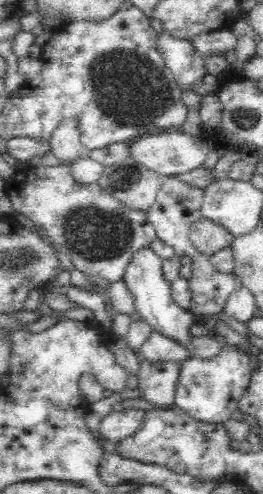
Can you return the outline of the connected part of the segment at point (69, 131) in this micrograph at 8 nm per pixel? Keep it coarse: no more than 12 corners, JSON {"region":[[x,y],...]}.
{"region":[[63,121],[50,141],[57,163],[69,166],[85,151],[76,121]]}

